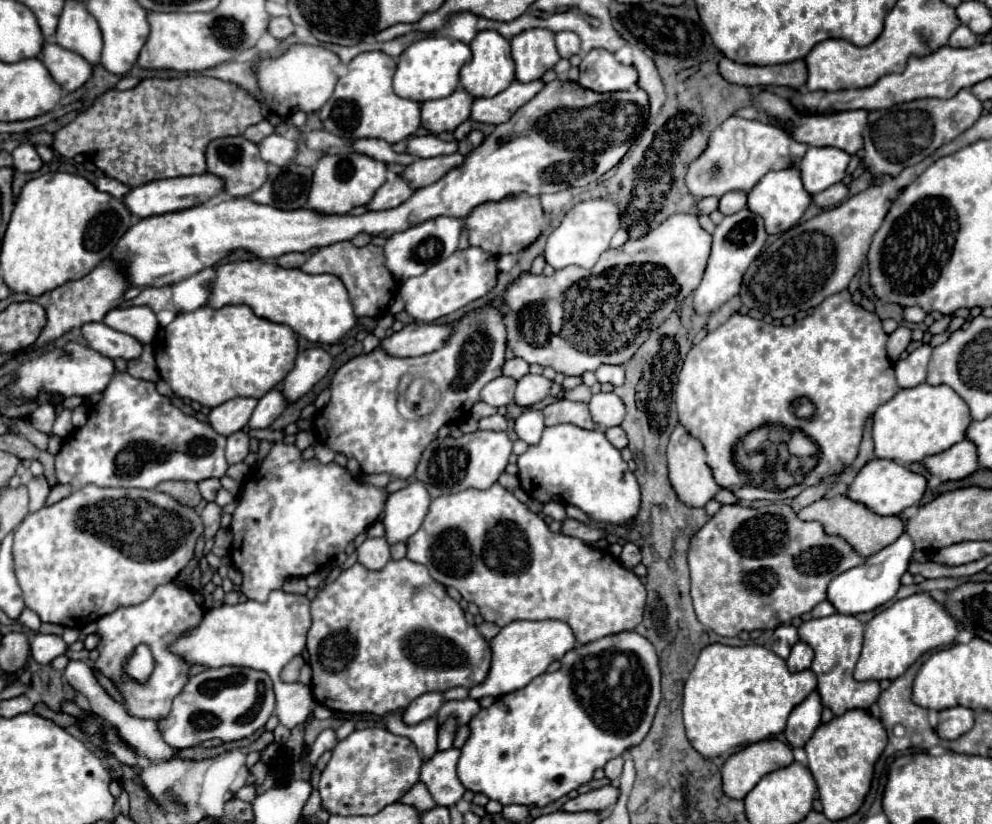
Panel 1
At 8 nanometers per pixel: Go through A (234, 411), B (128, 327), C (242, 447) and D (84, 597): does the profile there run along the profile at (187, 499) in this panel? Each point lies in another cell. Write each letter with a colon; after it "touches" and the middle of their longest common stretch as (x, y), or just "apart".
A: apart
B: apart
C: apart
D: touches (176, 499)

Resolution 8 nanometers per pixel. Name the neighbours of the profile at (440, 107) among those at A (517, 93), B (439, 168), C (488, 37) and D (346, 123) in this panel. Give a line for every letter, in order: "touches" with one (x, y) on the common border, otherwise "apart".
A: touches (471, 108)
B: apart
C: touches (467, 91)
D: touches (420, 114)

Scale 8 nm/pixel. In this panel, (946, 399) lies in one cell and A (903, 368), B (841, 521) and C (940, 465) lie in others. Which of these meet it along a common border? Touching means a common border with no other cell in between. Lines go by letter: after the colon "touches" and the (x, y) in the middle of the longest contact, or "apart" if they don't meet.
A: touches (913, 386)
B: apart
C: touches (942, 451)

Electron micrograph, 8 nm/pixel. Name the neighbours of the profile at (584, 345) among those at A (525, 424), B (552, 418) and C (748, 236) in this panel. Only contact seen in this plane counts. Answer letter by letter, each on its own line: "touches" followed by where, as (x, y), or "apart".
A: apart
B: apart
C: touches (705, 265)

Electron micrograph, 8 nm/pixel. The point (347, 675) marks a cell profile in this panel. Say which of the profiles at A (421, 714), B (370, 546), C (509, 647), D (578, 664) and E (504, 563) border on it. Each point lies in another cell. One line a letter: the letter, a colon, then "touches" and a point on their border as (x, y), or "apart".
A: touches (423, 694)
B: touches (373, 570)
C: touches (488, 667)
D: apart
E: touches (428, 571)

